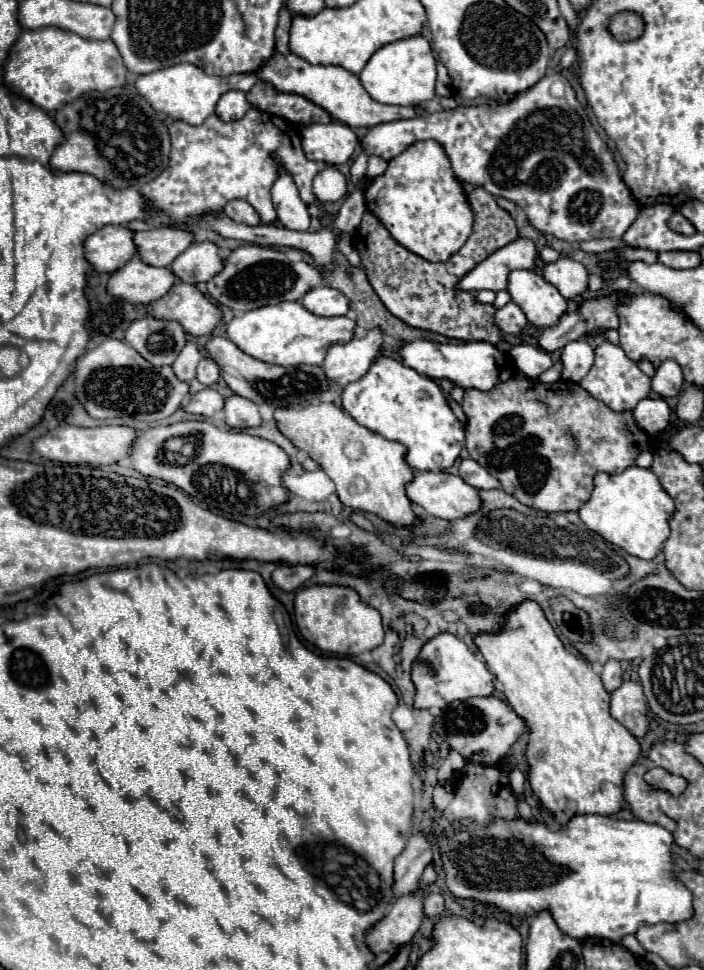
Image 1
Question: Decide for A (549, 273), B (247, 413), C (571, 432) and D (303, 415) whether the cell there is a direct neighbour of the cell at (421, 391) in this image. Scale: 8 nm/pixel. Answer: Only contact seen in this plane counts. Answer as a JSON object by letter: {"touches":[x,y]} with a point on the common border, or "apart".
{"A":"apart","B":"apart","C":{"touches":[465,438]},"D":{"touches":[380,435]}}

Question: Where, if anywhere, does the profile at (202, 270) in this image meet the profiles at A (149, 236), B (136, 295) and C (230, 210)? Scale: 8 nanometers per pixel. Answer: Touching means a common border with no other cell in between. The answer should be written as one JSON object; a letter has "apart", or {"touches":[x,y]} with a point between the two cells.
{"A":{"touches":[180,253]},"B":{"touches":[172,273]},"C":"apart"}

